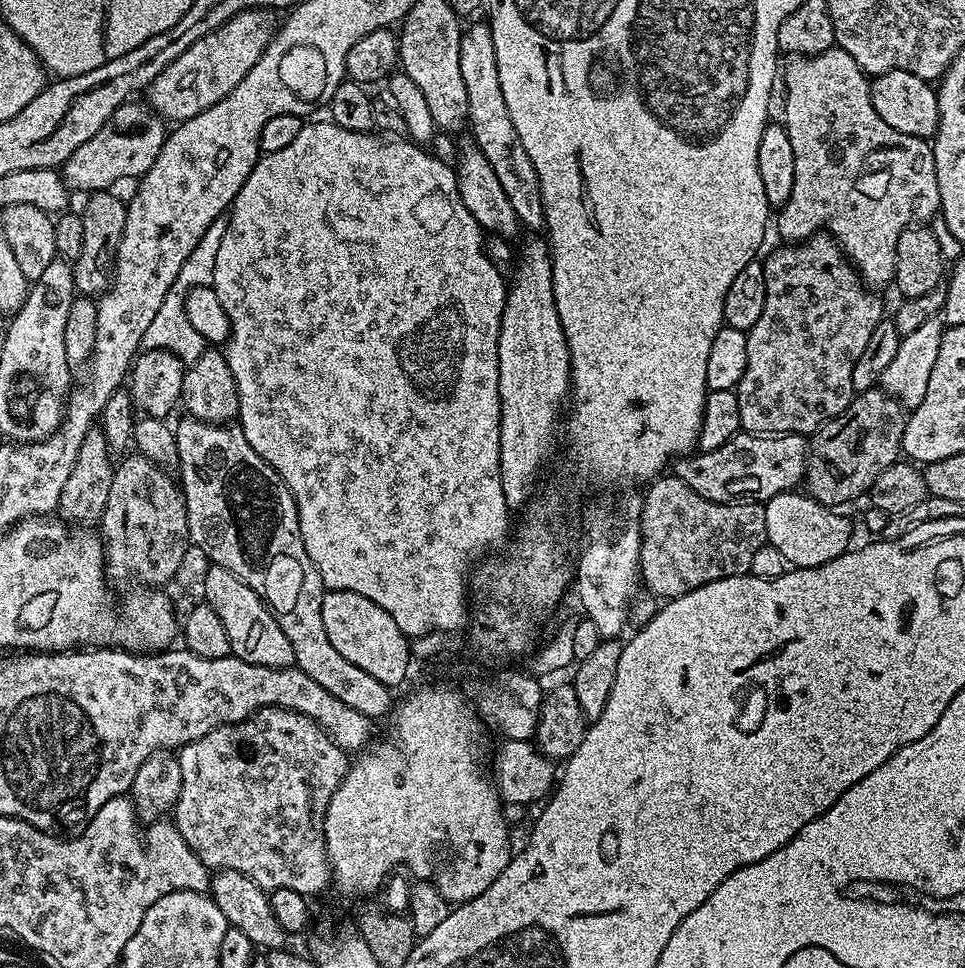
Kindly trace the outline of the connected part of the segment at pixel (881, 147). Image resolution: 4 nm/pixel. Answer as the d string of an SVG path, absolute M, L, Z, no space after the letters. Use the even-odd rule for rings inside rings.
M833 47L822 54L814 57L798 56L787 61L788 69L782 72L782 88L784 84L784 117L782 123L785 130L790 134L790 146L794 150L794 190L790 190L790 198L775 213L774 228L780 231L781 241L799 242L807 240L810 236L827 233L839 244L840 249L848 257L860 274L865 285L880 290L883 284L891 285L894 281L894 270L896 269L896 251L898 250L898 238L907 228L913 227L917 222L928 222L940 211L940 195L938 194L938 174L934 166L934 154L932 145L927 139L920 136L902 134L894 130L894 126L886 126L882 118L878 118L878 110L872 105L872 93L870 91L870 80L861 69L852 63L852 56L846 54L846 50Z

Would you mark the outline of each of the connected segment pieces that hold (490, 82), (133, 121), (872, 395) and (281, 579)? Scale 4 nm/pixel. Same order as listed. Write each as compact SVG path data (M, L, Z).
M487 23L472 24L469 28L467 25L461 31L458 63L462 70L462 82L466 82L466 124L467 127L472 127L471 139L482 150L486 162L490 162L502 190L506 190L506 198L510 198L510 206L514 206L514 214L518 214L521 225L525 229L543 229L544 203L538 174L534 170L534 162L530 162L530 154L526 154L526 146L522 146L518 138L518 130L514 130L514 121L510 118L506 98L502 98L502 82L498 82L498 54L494 54L494 38Z
M125 102L120 108L118 119L115 122L104 124L102 130L98 130L98 134L94 134L94 138L90 138L90 142L82 142L82 146L78 146L78 150L74 150L74 154L70 154L70 158L62 165L62 179L69 189L76 191L77 188L78 191L84 192L83 194L108 190L116 186L112 184L118 183L119 180L133 179L132 181L135 181L144 176L146 170L150 170L150 166L154 166L154 158L158 158L164 145L166 124L152 111L151 107L145 106L143 103L141 103L142 105L136 103Z
M874 387L868 392L862 392L853 395L850 406L846 406L846 410L842 410L842 414L838 414L832 420L827 420L821 428L816 429L811 433L810 439L807 441L808 445L808 460L804 463L804 479L802 481L803 487L806 489L807 495L811 496L819 504L825 504L830 509L835 509L837 506L844 506L840 504L848 504L851 500L856 500L860 495L867 493L871 489L874 478L878 478L878 474L882 474L882 470L886 470L886 466L890 466L894 461L901 459L902 449L900 443L904 437L904 426L906 423L906 410L899 402L887 392L881 390L879 387Z
M190 415L175 425L176 459L180 476L178 483L184 494L186 514L188 515L188 538L212 559L217 568L230 570L246 586L250 586L260 595L261 600L272 609L278 626L282 626L282 634L294 646L295 667L301 668L322 690L330 690L338 702L346 702L350 710L358 710L363 716L375 718L389 711L393 703L389 685L378 682L366 670L346 662L326 634L326 625L322 623L322 598L325 586L314 562L310 562L310 554L306 554L306 546L300 533L300 519L294 498L283 478L266 463L246 442L246 434L239 426L228 424L207 424Z

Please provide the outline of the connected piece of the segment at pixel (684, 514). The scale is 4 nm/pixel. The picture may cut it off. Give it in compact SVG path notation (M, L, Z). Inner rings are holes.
M674 474L661 475L647 488L640 515L639 579L653 597L670 601L698 586L748 572L754 553L768 539L763 503L710 502Z

